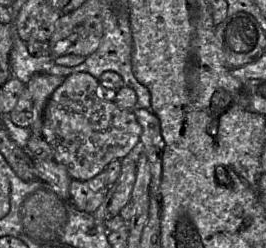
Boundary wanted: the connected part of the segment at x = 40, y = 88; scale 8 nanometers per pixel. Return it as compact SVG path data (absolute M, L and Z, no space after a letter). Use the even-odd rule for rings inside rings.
M34 74L26 88L32 95L33 122L29 127L31 133L42 135L43 113L52 93L63 83L64 77L49 74Z

